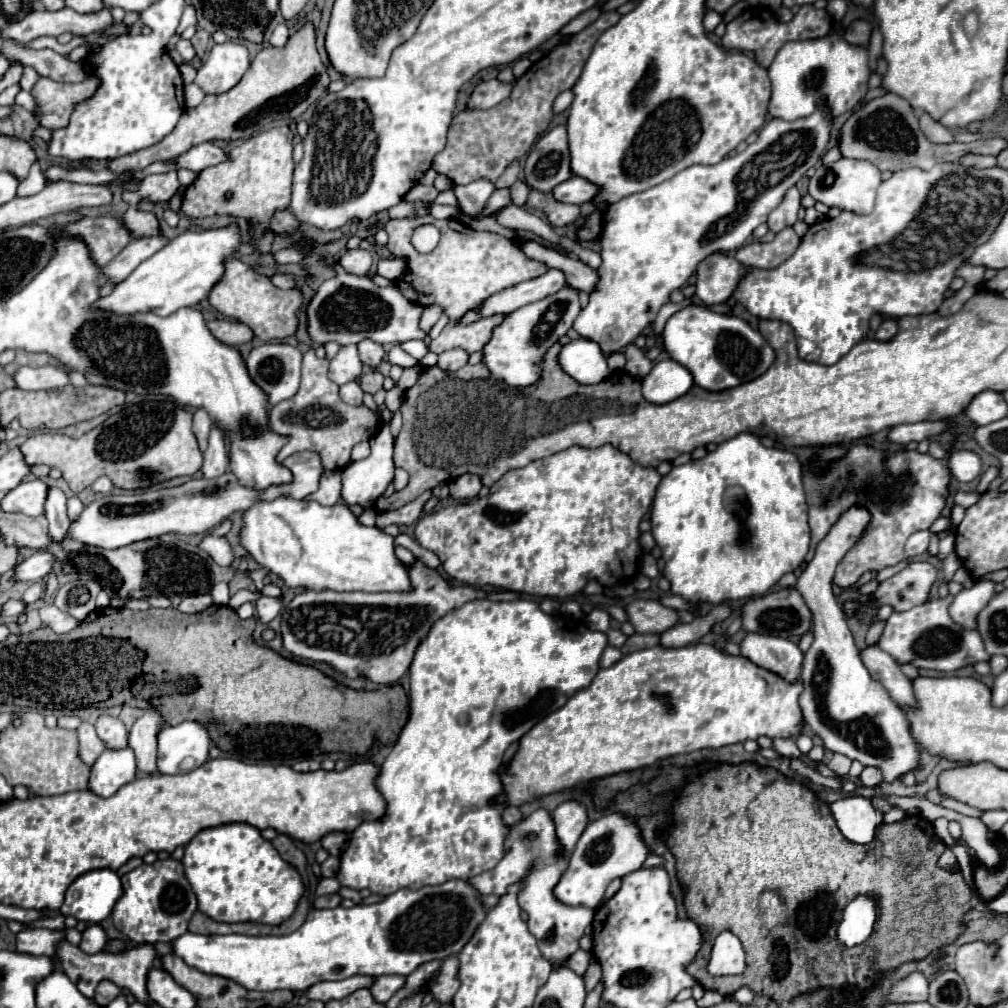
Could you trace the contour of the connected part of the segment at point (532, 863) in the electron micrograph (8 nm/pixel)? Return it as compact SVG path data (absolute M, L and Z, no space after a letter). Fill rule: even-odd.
M538 808L528 818L508 828L504 840L504 858L496 864L496 868L468 880L468 884L472 884L484 896L504 896L510 884L520 882L522 888L518 892L518 904L528 912L528 928L536 936L544 958L548 958L554 966L560 966L574 950L578 950L578 938L584 934L586 926L590 926L594 916L594 910L584 906L568 906L554 896L554 886L560 882L566 866L568 856L564 856L564 850L558 842L552 814L544 808Z

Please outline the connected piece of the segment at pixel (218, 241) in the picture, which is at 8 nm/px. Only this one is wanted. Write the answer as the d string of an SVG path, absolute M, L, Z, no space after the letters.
M212 228L202 232L184 232L170 240L162 250L144 260L126 280L122 280L112 294L98 298L92 306L96 310L114 312L118 316L134 316L138 312L154 312L158 316L170 316L178 308L196 306L202 302L210 288L222 278L224 258L232 256L238 248L238 228Z

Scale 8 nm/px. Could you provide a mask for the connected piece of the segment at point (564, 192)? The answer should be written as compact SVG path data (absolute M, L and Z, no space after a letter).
M568 178L566 182L558 184L552 190L554 200L558 202L566 202L566 204L584 204L590 202L590 198L596 194L594 186L590 186L590 182L586 182L584 178Z

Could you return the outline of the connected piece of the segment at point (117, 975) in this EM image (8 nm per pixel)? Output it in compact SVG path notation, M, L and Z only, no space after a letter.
M60 942L58 944L58 958L62 960L62 968L64 968L64 974L76 984L76 988L86 996L86 998L92 998L94 996L94 990L98 986L100 980L112 980L116 986L120 988L126 988L136 1002L144 1004L144 1006L152 1006L154 1002L148 998L148 992L146 992L146 974L152 966L152 960L156 956L156 948L152 944L140 944L140 946L134 946L130 950L124 950L124 952L118 952L118 954L108 954L108 952L98 952L98 954L84 954L78 946L72 946L70 942Z

